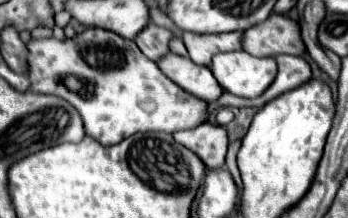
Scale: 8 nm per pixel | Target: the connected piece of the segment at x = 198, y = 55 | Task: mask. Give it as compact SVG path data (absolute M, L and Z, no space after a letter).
M184 33L182 41L188 49L188 57L198 65L210 65L210 59L222 51L238 51L242 33L224 33L224 35L196 35Z

